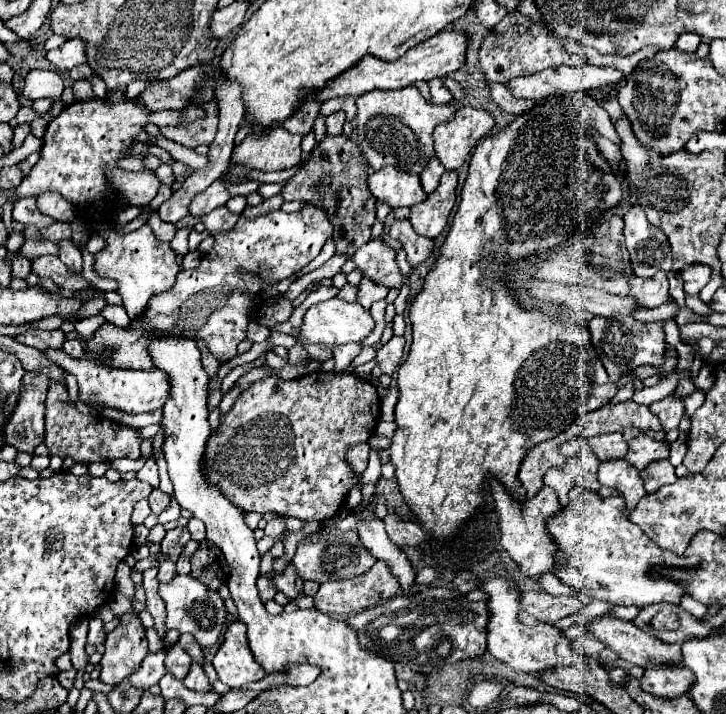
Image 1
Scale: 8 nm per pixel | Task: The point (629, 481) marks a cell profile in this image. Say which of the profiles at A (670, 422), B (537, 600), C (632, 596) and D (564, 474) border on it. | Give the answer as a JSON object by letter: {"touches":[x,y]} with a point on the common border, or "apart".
{"A":"apart","B":"apart","C":{"touches":[624,502]},"D":{"touches":[597,475]}}

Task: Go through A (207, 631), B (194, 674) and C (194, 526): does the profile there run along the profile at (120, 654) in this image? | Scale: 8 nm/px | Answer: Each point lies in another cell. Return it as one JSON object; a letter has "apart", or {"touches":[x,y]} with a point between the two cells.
{"A":"apart","B":"apart","C":"apart"}

